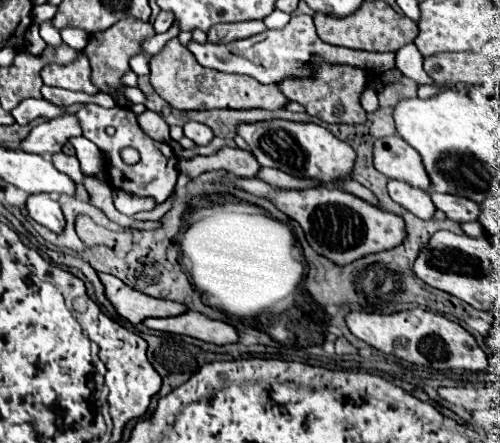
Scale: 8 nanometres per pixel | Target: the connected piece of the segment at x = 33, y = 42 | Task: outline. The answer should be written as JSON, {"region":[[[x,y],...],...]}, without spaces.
{"region":[[[34,23],[34,25],[28,29],[26,35],[28,35],[28,37],[26,37],[26,49],[28,49],[30,53],[34,53],[34,55],[40,55],[42,49],[44,49],[44,41],[42,41],[42,37],[38,35],[38,25]]]}

